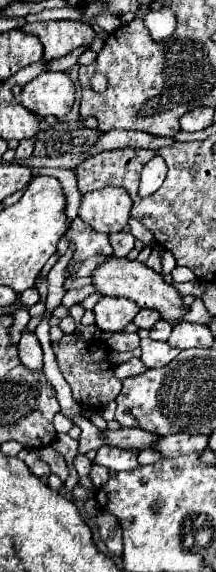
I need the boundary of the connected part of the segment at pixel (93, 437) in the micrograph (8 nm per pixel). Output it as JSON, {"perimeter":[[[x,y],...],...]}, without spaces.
{"perimeter":[[[75,415],[73,417],[73,423],[77,427],[81,427],[81,437],[79,437],[79,453],[87,453],[89,449],[99,449],[105,445],[103,437],[101,437],[101,431],[89,423],[89,419],[81,417],[81,415]]]}

